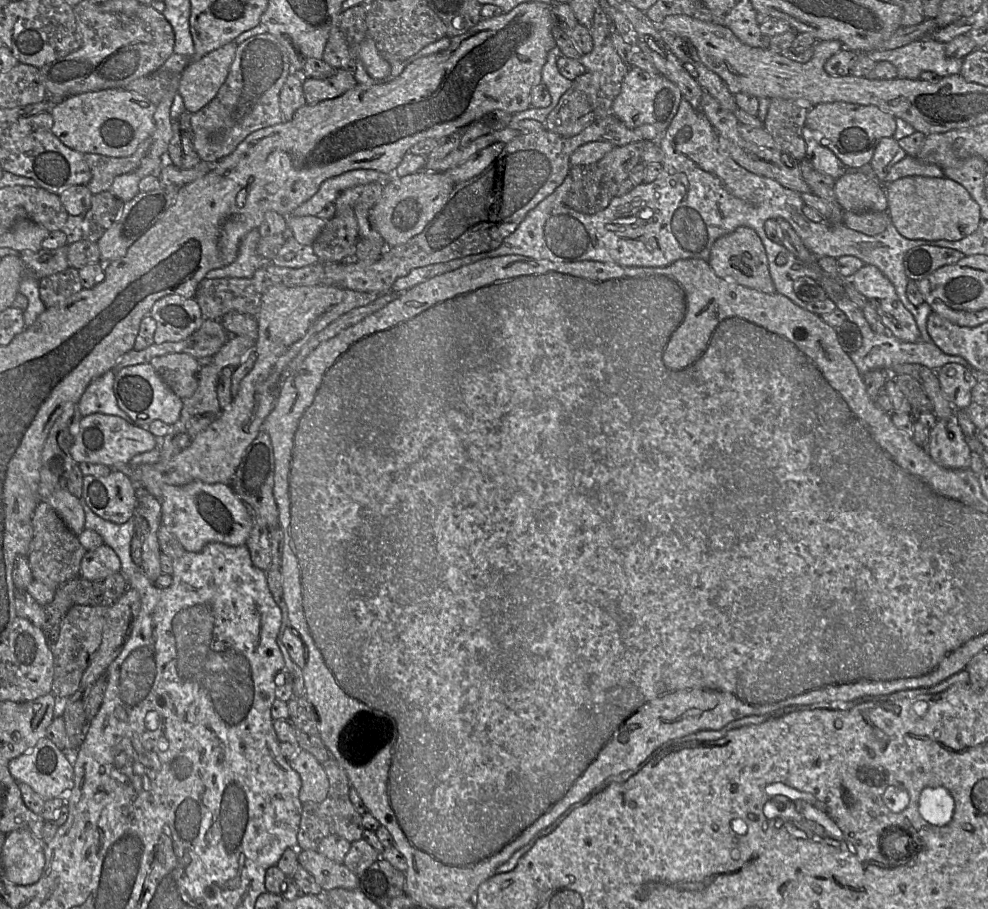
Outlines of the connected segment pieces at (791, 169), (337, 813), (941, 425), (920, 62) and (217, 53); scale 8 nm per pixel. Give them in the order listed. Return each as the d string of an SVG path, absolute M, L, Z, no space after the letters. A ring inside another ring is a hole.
M704 92L702 97L702 112L718 133L720 144L727 149L731 157L739 165L755 174L774 179L784 187L795 190L801 194L812 192L803 178L799 161L776 148L760 147L744 140L740 134L740 125L743 124L740 123L733 112L723 108L708 92Z
M330 757L321 764L326 772L329 789L326 798L320 803L307 802L302 804L301 819L297 834L297 850L317 850L321 840L329 835L338 835L352 843L362 838L365 828L362 825L362 815L354 809L349 791L351 785L341 765Z
M954 416L937 420L930 429L927 453L944 468L970 468L971 450Z
M924 37L895 49L869 52L875 62L889 61L897 68L897 76L904 79L920 79L923 71L932 71L940 77L959 74L963 59L948 57L946 44Z
M234 41L227 43L198 60L191 60L181 72L177 93L182 96L186 111L195 113L215 97L228 75L237 46Z

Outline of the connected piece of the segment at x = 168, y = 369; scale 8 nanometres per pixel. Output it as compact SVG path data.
M171 353L154 357L150 364L181 399L189 398L195 393L202 361L186 353Z

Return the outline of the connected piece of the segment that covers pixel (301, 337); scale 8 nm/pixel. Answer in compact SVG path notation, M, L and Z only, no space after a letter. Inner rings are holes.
M331 285L270 287L263 294L260 310L255 317L258 323L258 337L254 345L257 360L250 373L241 381L238 394L231 404L195 437L190 446L172 459L154 464L117 464L113 470L127 475L135 485L143 486L160 504L162 489L167 485L182 486L193 481L202 481L231 486L244 452L255 440L265 418L276 404L281 388L281 375L286 366L327 325L379 296Z

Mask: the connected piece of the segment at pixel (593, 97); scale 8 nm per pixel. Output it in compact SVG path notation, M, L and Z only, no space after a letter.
M586 72L573 81L548 114L546 129L564 137L577 135L596 121L597 101L597 75Z

